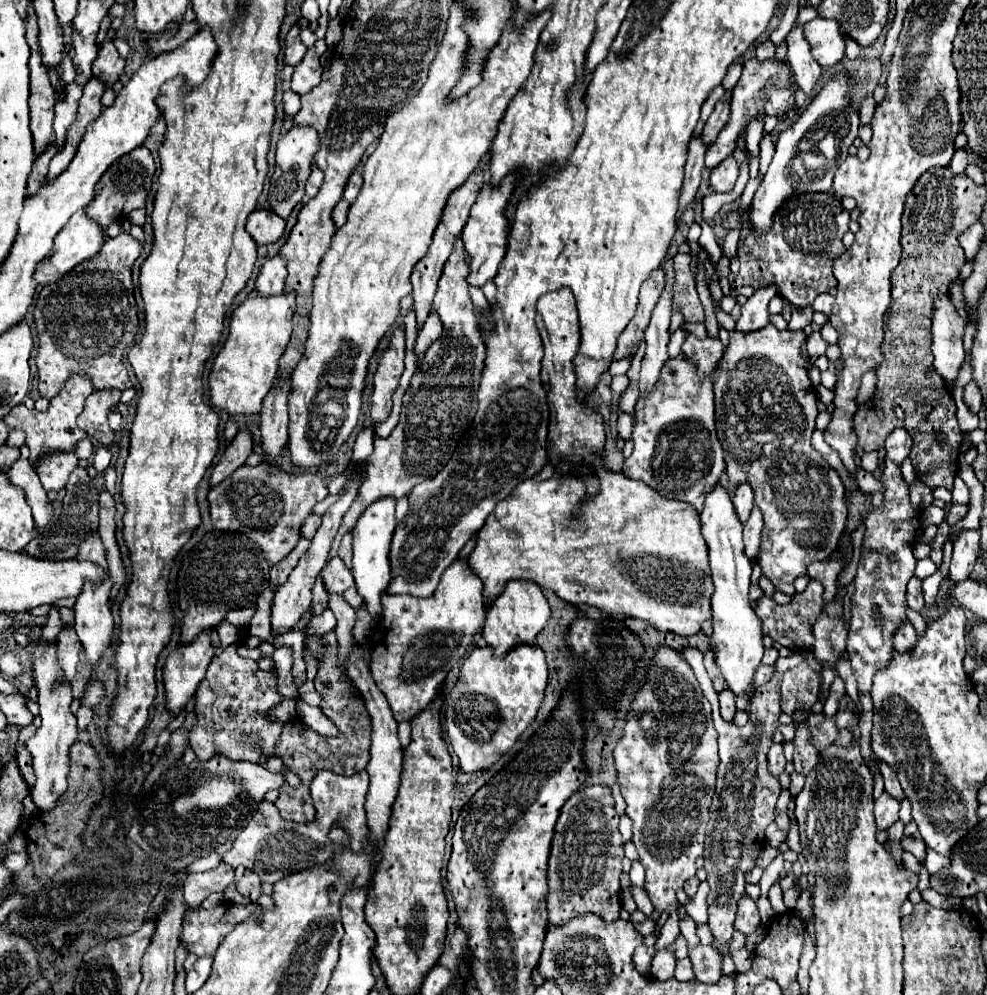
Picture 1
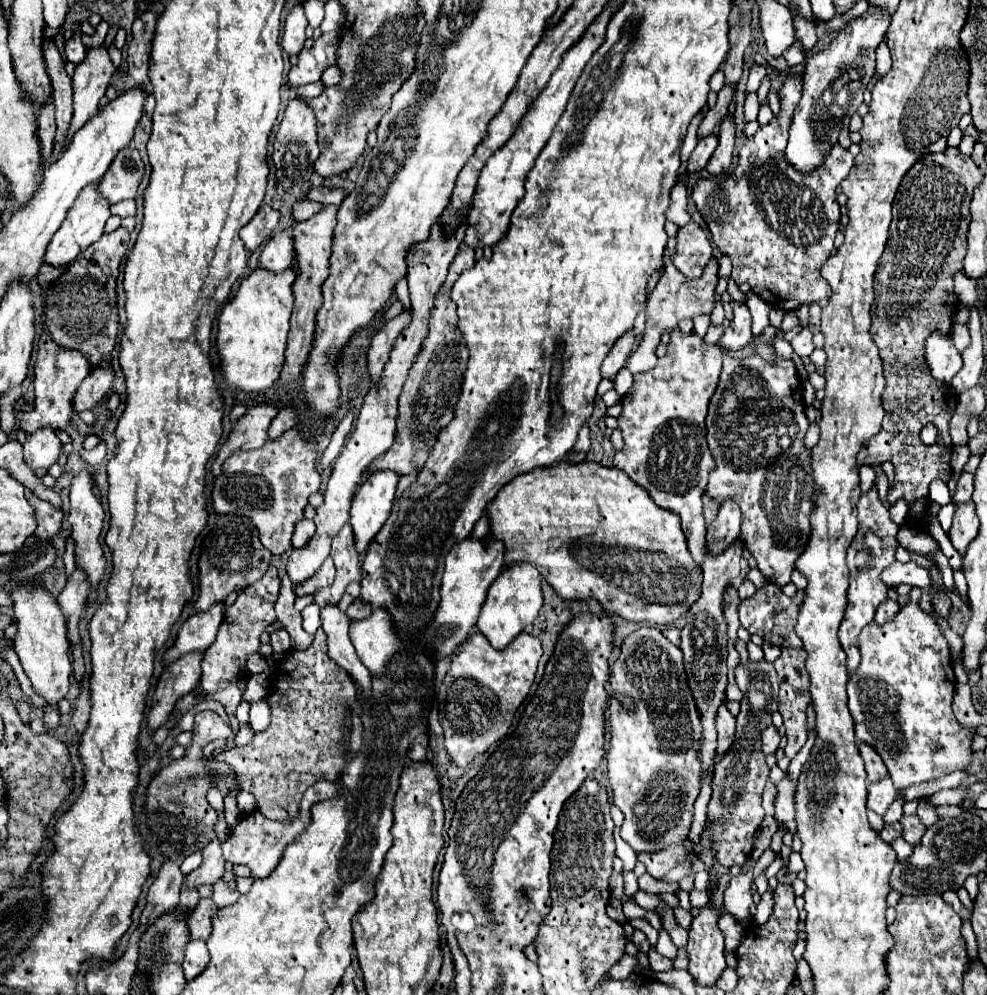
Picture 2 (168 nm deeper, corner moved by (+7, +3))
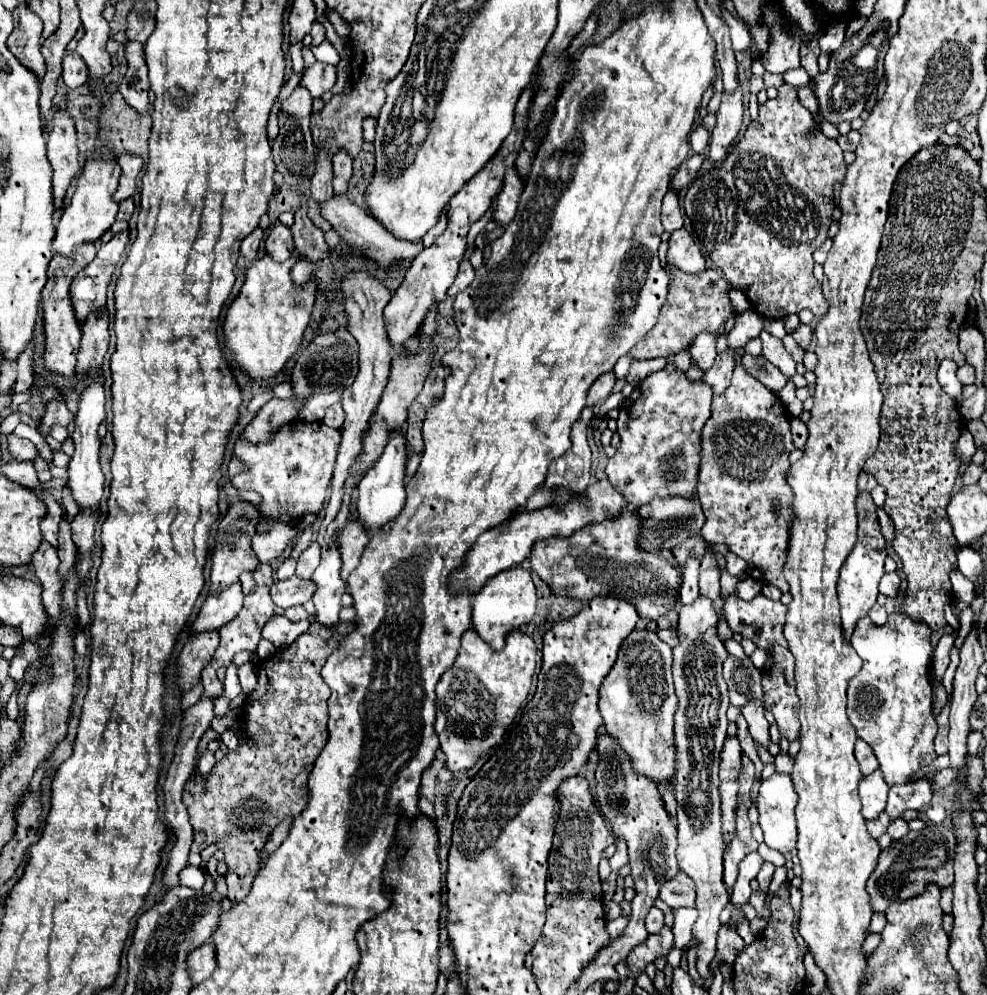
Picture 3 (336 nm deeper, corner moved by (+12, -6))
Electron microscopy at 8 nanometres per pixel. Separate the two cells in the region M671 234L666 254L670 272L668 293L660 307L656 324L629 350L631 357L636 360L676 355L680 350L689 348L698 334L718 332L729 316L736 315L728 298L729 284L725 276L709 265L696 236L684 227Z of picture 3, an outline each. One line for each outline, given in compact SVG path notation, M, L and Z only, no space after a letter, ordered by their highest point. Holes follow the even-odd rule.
M684 227L671 233L666 254L668 267L680 270L683 274L701 274L709 266L708 258L696 236Z
M710 265L701 274L683 274L673 267L668 267L668 270L670 281L665 302L660 307L656 324L629 350L633 359L646 360L676 355L680 350L689 348L698 334L718 332L729 316L736 315L727 294L729 284L719 270Z

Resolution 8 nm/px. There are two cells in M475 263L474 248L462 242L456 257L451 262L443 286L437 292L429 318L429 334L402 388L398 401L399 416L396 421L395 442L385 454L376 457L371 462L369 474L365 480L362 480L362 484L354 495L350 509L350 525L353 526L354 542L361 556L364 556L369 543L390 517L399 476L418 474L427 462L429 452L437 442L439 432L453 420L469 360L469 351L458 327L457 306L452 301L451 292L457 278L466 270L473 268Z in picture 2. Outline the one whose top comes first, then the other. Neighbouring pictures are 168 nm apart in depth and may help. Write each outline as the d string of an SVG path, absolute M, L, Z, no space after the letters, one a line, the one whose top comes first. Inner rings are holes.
M462 242L456 257L451 262L443 286L437 292L429 318L429 334L402 388L398 401L399 416L396 421L395 442L385 454L371 462L369 472L391 469L398 476L418 474L427 462L431 448L437 442L439 432L453 420L469 360L469 351L458 327L457 306L452 301L451 292L457 278L466 270L473 268L475 263L474 248Z
M391 469L369 472L354 495L350 525L353 526L354 542L361 556L390 517L399 479Z

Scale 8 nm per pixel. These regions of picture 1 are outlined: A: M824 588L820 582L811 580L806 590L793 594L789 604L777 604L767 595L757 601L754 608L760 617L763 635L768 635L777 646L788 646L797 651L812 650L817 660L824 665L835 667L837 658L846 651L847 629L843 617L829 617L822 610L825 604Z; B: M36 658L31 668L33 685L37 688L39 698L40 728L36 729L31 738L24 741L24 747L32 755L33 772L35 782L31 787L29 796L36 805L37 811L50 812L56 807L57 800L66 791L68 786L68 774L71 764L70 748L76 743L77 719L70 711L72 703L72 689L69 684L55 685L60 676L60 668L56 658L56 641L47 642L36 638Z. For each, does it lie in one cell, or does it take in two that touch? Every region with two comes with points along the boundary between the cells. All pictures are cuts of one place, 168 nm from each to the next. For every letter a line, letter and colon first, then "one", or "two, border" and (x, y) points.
A: two, border (823, 612), (817, 617), (811, 628), (814, 638), (811, 649)
B: one

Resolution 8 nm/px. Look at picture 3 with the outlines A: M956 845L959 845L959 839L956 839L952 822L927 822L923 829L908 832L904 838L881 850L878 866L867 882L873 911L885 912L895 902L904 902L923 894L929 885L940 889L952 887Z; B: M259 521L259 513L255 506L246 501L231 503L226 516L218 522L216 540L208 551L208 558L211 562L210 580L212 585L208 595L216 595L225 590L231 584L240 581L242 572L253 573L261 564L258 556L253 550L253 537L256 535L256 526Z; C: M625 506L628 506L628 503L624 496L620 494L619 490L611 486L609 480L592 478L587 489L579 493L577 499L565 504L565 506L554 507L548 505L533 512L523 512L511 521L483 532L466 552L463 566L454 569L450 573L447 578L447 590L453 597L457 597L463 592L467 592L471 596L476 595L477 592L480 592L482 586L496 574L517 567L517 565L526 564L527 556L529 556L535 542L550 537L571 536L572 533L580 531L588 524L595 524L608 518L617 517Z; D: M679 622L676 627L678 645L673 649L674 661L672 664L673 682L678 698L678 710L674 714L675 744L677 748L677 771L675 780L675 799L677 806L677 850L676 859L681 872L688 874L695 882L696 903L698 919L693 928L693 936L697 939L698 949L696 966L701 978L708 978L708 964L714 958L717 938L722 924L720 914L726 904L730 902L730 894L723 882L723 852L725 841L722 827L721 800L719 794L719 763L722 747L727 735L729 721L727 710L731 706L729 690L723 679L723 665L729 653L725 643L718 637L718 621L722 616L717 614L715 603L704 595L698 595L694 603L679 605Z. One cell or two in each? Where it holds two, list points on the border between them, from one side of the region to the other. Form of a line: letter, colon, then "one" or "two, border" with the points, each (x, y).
A: one
B: one
C: one
D: one

